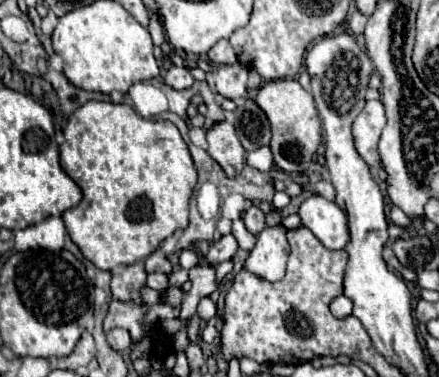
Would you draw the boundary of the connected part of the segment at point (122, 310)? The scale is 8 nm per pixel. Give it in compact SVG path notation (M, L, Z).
M112 300L106 320L104 320L104 330L108 332L116 326L126 328L132 336L132 342L138 342L142 338L142 328L138 326L138 322L140 322L144 310L146 310L144 306L126 306L126 302Z

